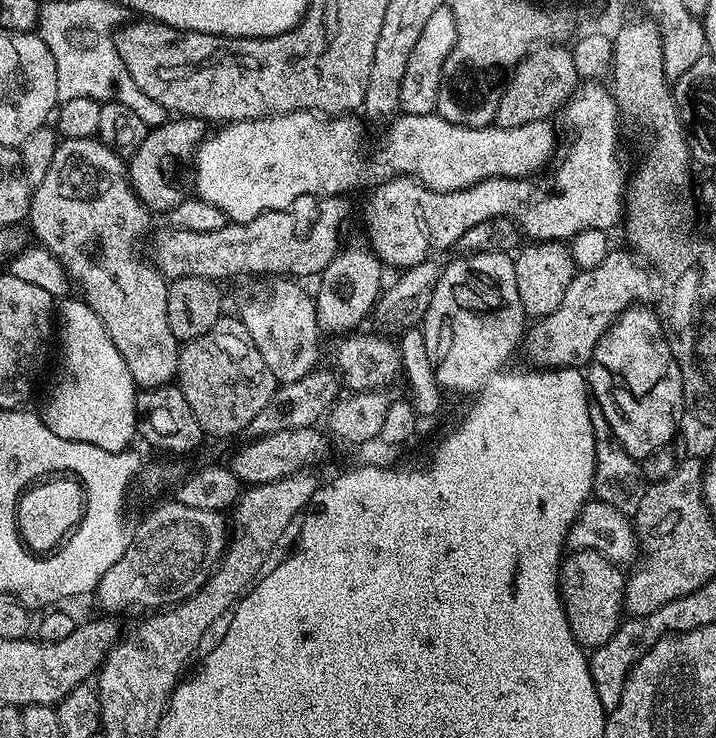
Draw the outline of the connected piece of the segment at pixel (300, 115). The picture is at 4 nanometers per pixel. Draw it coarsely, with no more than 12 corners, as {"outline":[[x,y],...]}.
{"outline":[[312,110],[237,120],[194,192],[233,224],[372,172],[364,128]]}

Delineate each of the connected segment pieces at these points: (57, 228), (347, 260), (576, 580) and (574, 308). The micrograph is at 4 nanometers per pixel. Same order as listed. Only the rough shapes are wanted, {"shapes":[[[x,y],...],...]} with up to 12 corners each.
{"shapes":[[[61,139],[27,223],[137,389],[176,380],[153,213],[121,153]],[[367,246],[336,253],[318,277],[321,333],[352,334],[385,287]],[[601,552],[560,566],[560,601],[581,648],[610,642],[625,573]],[[609,251],[525,331],[529,365],[580,370],[643,301],[649,269]]]}

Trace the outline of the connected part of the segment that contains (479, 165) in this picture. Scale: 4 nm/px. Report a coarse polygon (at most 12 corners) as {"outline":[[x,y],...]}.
{"outline":[[400,114],[381,177],[453,192],[532,176],[553,159],[551,119],[467,128]]}

